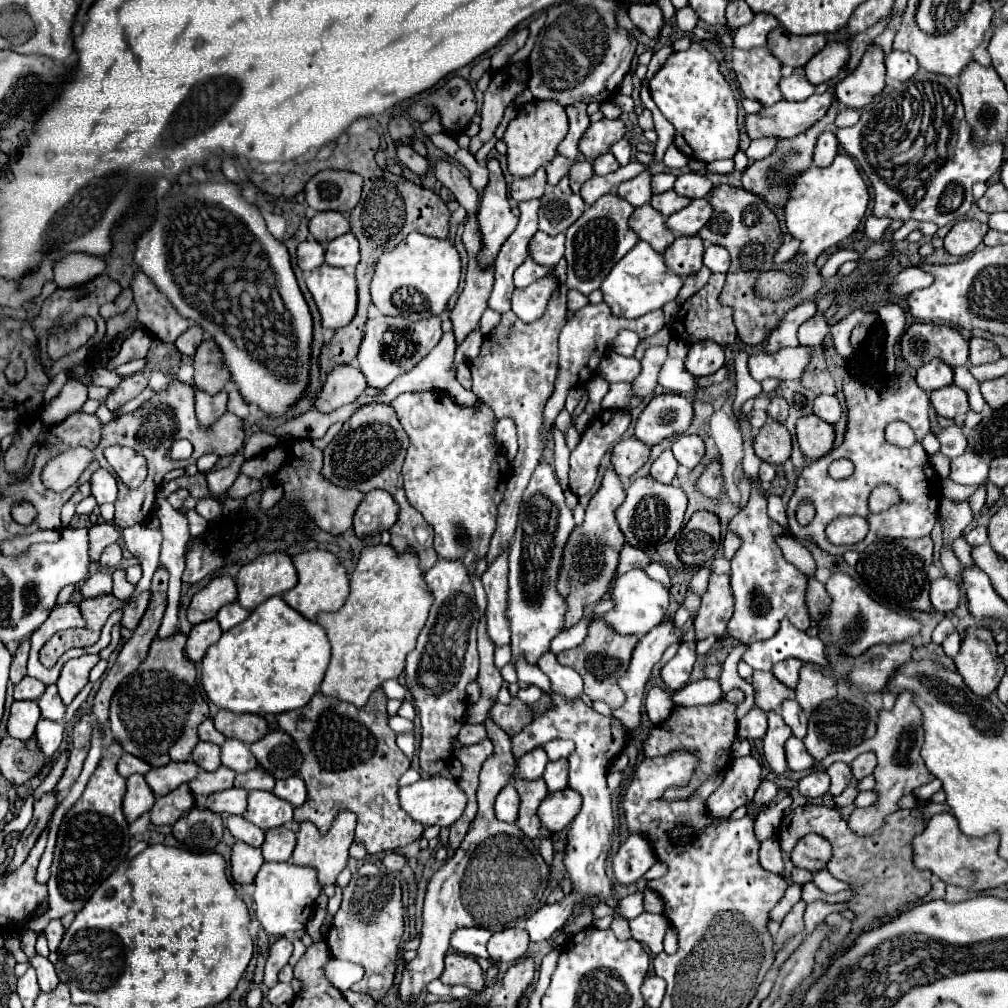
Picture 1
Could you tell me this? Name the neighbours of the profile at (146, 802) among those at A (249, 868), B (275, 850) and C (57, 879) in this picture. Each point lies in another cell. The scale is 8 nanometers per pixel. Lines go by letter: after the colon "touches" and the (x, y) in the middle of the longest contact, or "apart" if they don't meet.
A: apart
B: apart
C: touches (122, 801)

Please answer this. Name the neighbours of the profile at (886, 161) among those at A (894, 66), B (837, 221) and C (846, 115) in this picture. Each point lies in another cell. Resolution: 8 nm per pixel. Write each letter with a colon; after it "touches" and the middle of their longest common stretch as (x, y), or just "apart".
A: touches (913, 76)
B: touches (857, 166)
C: touches (850, 125)

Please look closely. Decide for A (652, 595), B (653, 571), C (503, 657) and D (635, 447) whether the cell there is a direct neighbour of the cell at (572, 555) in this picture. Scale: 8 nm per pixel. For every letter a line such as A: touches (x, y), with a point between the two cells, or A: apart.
A: touches (612, 583)
B: apart
C: apart
D: touches (615, 472)

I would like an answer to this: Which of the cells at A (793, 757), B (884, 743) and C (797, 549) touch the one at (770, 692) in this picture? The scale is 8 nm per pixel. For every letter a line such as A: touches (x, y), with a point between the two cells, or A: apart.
A: apart
B: apart
C: apart

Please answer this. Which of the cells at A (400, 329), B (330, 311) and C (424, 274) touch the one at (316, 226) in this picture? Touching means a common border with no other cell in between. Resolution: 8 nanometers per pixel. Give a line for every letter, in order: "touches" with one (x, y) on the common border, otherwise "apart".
A: apart
B: apart
C: apart

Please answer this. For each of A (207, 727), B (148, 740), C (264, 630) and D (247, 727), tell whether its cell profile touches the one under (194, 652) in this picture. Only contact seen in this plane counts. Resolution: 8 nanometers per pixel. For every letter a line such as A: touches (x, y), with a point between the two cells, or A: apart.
A: apart
B: touches (185, 654)
C: touches (209, 647)
D: apart

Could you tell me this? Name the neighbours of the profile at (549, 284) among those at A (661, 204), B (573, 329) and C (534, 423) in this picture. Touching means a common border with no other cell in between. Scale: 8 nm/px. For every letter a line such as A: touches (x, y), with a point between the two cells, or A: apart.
A: apart
B: apart
C: touches (542, 315)

